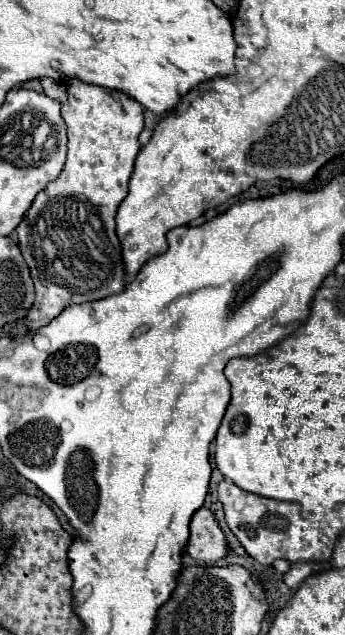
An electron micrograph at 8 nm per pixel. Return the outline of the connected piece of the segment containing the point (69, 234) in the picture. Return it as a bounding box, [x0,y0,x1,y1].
[16,78,144,332]

